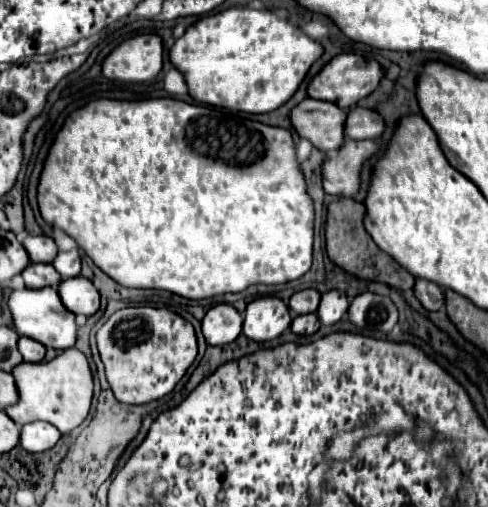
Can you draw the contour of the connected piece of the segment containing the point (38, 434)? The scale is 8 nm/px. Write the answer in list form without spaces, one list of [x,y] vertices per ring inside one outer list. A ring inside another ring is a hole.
[[[35,421],[35,423],[27,423],[21,427],[19,445],[29,453],[39,453],[39,451],[51,449],[59,441],[59,437],[61,433],[57,427],[53,427],[51,423]]]

